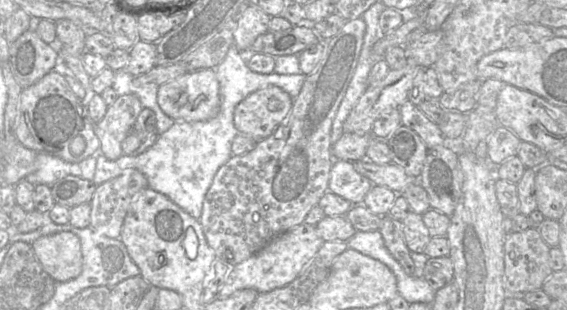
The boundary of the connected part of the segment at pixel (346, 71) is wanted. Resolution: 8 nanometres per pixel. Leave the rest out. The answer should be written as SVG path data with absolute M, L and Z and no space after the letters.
M362 17L346 21L341 31L335 37L326 41L324 54L319 65L317 66L316 70L314 70L306 77L299 95L293 99L292 109L287 118L273 131L270 136L259 140L252 151L240 156L232 155L231 158L217 171L213 182L205 196L202 214L198 220L203 229L207 243L214 250L217 259L225 261L230 266L235 266L250 258L259 252L269 241L271 241L276 236L302 224L305 221L305 218L311 208L317 205L324 193L328 191L330 171L334 162L331 146L332 123L336 116L337 110L345 96L349 83L351 82L351 79L355 73L359 56L363 47L365 31L366 24Z

